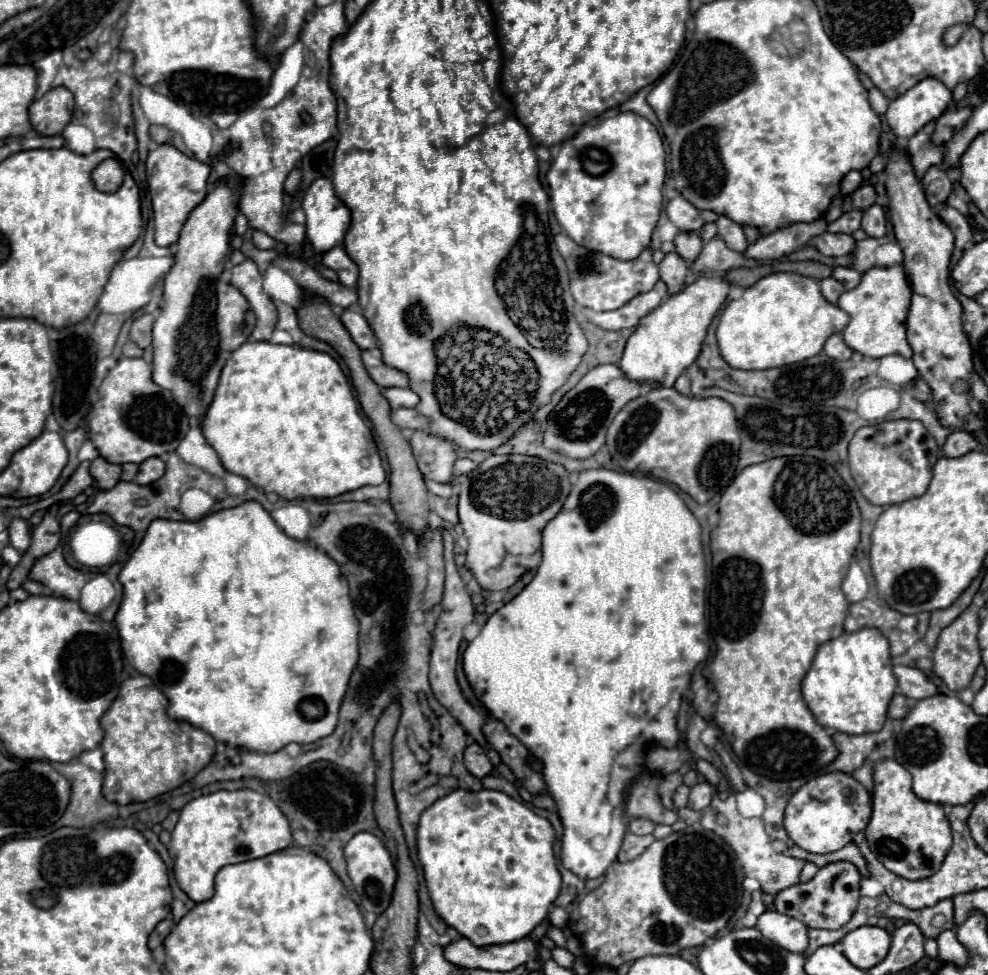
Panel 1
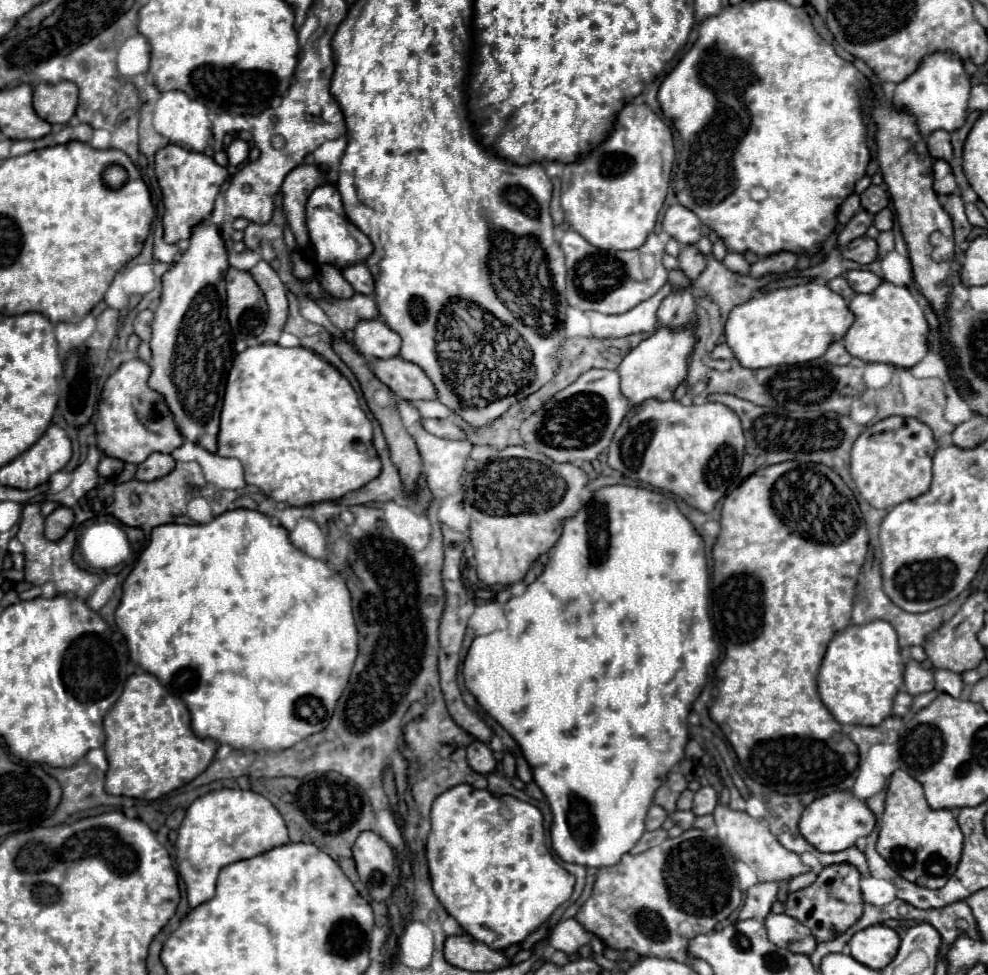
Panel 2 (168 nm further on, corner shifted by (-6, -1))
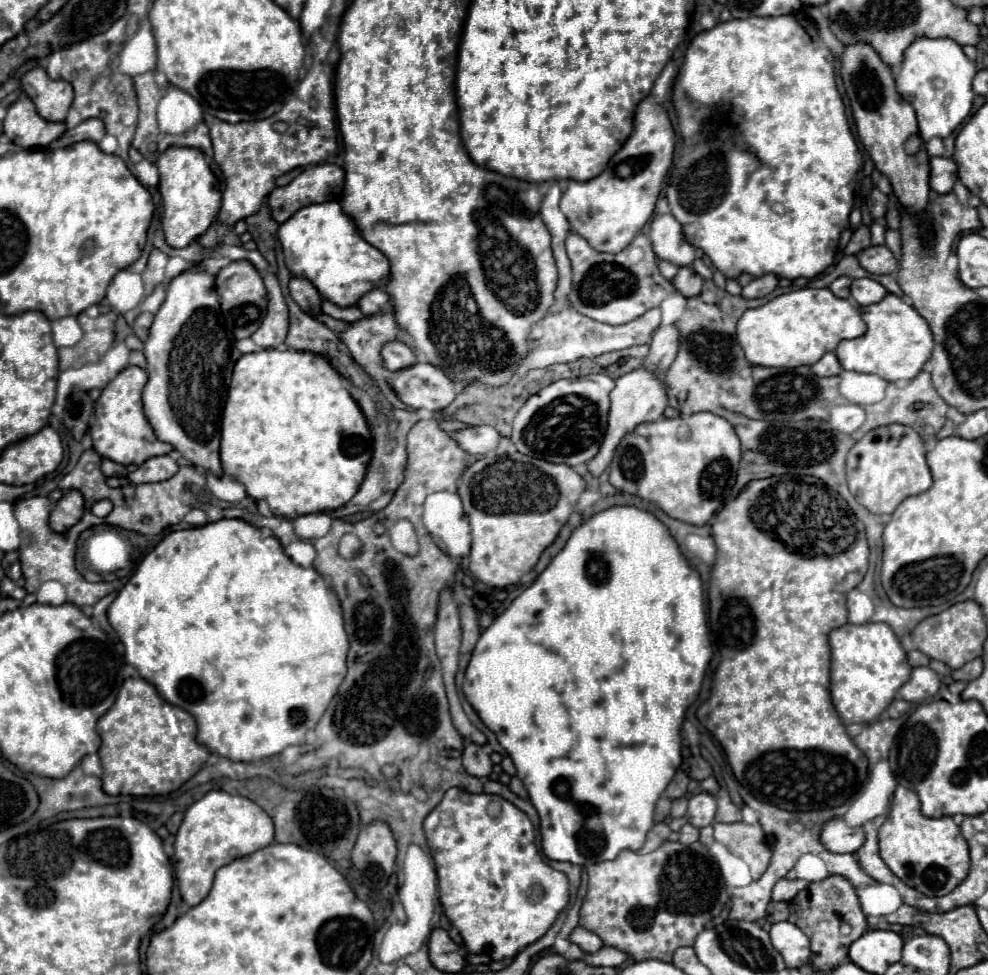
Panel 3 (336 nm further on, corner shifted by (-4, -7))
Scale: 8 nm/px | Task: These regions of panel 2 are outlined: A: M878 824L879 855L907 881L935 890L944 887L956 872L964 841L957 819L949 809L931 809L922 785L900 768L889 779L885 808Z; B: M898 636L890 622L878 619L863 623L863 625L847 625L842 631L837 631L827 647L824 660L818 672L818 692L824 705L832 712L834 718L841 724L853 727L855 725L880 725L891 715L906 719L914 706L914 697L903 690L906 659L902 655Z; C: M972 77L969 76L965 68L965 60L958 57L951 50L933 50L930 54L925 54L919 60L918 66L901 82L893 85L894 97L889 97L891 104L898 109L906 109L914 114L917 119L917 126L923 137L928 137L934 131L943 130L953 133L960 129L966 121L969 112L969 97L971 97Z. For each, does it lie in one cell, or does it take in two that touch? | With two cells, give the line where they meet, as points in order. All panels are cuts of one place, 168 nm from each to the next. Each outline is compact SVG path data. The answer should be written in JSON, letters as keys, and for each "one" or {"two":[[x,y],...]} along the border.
{"A":"one","B":{"two":[[901,688],[893,697],[892,714]]},"C":"one"}

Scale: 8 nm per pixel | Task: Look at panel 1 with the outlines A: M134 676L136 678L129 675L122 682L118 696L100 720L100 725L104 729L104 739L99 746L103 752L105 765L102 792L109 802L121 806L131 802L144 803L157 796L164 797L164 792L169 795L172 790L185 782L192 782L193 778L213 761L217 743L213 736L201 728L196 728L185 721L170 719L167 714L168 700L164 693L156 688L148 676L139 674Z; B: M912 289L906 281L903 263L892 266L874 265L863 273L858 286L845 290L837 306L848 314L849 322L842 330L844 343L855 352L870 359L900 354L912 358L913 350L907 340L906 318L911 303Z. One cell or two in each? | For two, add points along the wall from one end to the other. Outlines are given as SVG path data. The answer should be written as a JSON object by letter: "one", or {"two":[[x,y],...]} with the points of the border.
{"A":"one","B":"one"}

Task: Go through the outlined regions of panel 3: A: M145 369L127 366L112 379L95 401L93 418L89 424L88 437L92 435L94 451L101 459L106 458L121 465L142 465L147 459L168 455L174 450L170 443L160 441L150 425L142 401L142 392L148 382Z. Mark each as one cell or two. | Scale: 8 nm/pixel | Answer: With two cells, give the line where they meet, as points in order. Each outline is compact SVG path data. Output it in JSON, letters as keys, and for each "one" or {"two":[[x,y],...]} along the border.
{"A":"one"}

